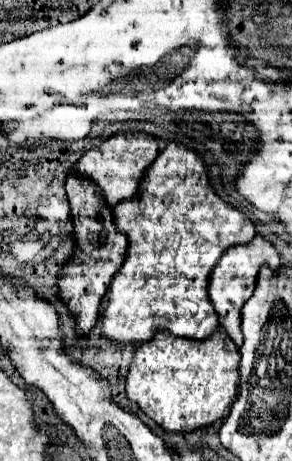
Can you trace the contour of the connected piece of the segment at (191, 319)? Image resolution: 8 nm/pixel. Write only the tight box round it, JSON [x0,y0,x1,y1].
[102,142,256,344]

